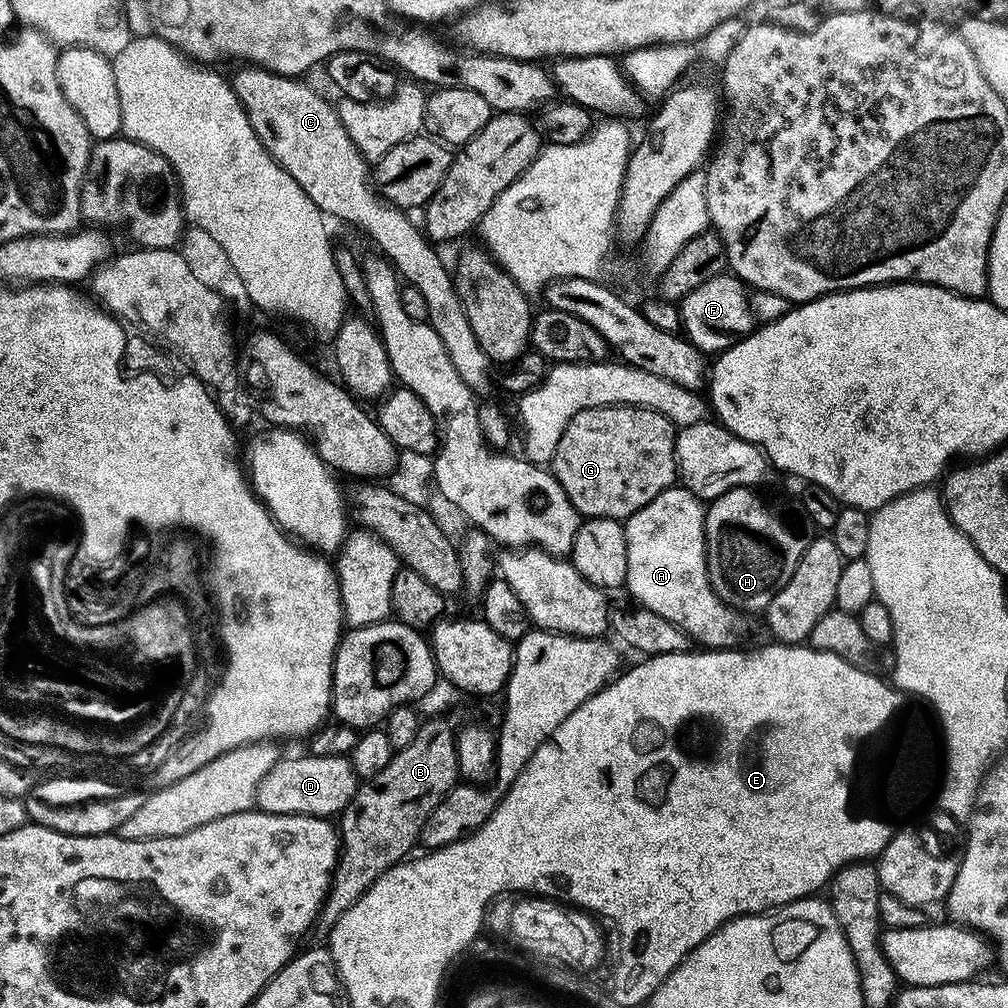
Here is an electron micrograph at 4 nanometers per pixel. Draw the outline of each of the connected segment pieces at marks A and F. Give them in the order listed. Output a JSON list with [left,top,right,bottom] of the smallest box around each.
[[623,486,741,650],[678,274,758,354]]

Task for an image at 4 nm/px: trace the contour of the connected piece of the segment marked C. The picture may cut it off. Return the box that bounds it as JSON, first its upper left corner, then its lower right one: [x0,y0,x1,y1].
[230,66,492,393]

